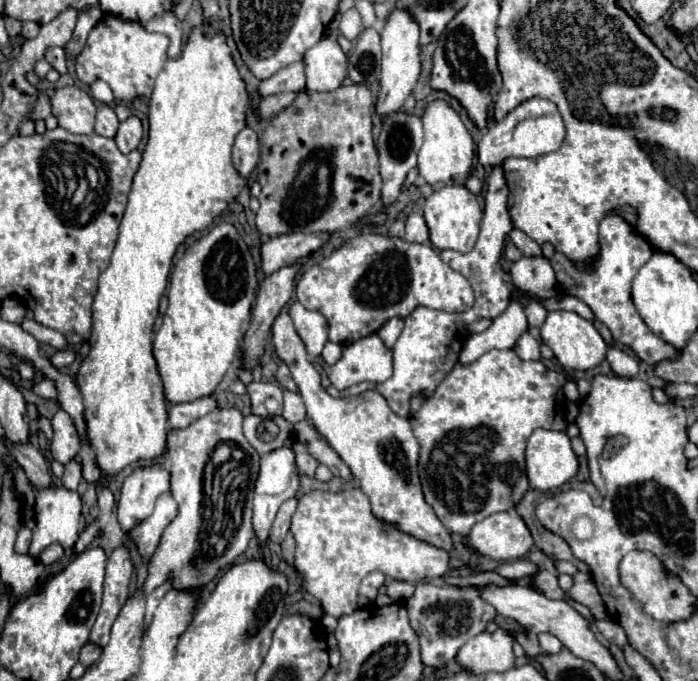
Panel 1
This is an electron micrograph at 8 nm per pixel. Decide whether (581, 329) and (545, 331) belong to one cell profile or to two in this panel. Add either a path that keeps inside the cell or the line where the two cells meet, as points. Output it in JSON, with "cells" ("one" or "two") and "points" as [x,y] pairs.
{"cells":"one","points":[[564,331]]}

